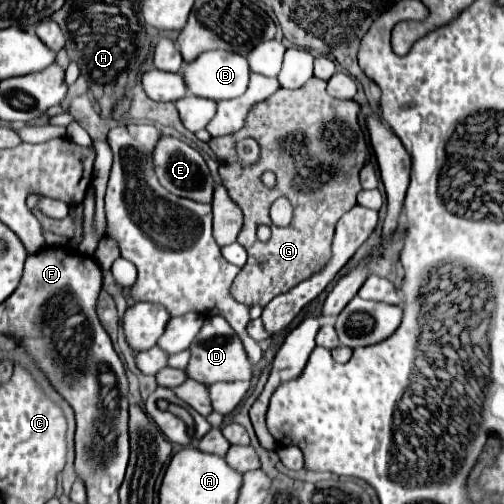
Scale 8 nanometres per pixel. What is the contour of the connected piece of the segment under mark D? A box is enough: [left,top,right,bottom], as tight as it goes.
[185,317,251,385]

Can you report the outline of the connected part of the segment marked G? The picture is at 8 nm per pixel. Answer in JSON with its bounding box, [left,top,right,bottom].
[209,77,369,307]

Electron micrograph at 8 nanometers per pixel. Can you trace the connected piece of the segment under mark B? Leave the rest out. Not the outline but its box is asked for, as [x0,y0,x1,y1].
[181,51,249,101]

